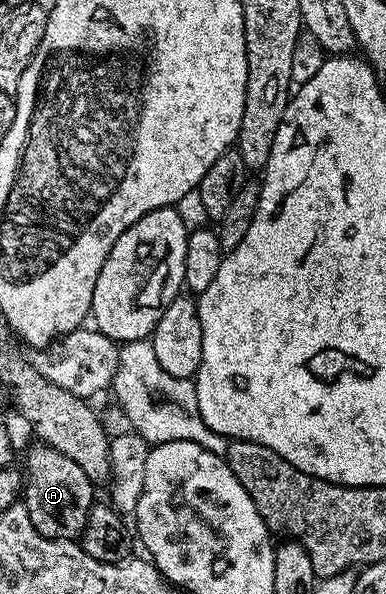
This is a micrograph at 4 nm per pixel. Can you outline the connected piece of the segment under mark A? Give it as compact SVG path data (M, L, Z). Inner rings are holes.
M40 442L33 444L25 456L29 476L27 472L27 479L23 484L23 503L27 514L31 514L31 523L35 525L35 530L39 535L52 540L76 541L80 537L81 531L85 529L85 519L89 517L89 512L95 503L95 497L93 497L95 481L87 478L87 474L83 474L83 466L79 466L79 462L67 458L61 451L55 450L49 444Z

